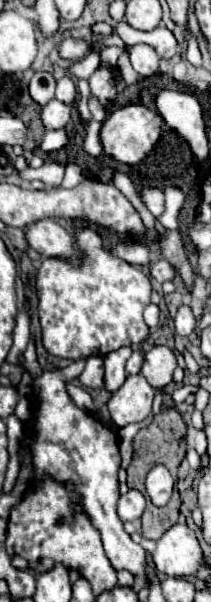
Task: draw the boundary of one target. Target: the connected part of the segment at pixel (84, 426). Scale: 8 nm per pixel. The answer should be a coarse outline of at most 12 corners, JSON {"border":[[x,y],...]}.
{"border":[[82,369],[34,379],[34,483],[72,485],[116,571],[150,583],[116,515],[116,435],[74,405]]}

